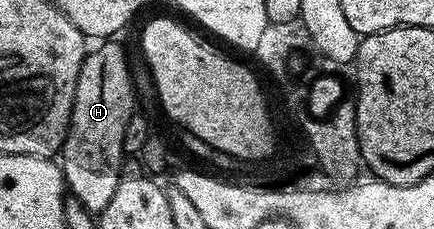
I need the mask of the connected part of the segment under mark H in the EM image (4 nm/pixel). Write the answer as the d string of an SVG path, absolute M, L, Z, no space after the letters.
M104 41L97 47L100 47L97 51L89 50L84 56L76 82L68 135L58 159L67 194L91 213L106 209L110 197L114 197L114 189L118 189L122 178L120 162L126 159L122 137L134 114L132 79L128 76L128 59L123 49L116 41Z

